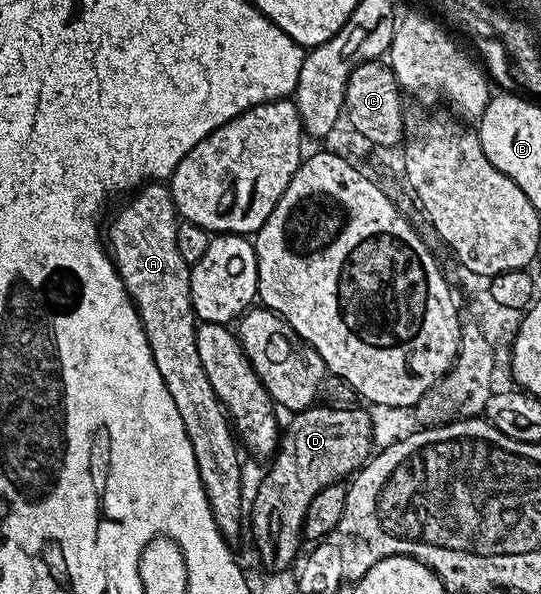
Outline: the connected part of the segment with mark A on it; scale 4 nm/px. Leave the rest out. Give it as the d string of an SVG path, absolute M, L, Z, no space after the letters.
M149 182L144 185L117 213L107 228L107 251L113 258L113 265L121 276L127 294L137 307L139 318L143 322L143 334L147 334L147 346L151 346L151 358L155 358L155 366L163 378L163 386L167 386L167 394L175 401L175 410L179 410L179 418L183 418L183 430L187 430L187 438L191 438L191 450L195 450L195 466L199 466L199 478L203 482L203 490L207 494L207 502L211 506L211 514L215 518L215 526L219 526L222 536L229 542L235 541L243 532L243 504L241 508L241 456L237 453L239 440L235 429L225 411L221 400L211 386L211 378L207 378L207 370L203 370L203 362L199 359L197 345L197 315L193 313L191 302L191 265L183 262L179 254L179 246L175 246L175 234L179 217L173 198L164 183Z

